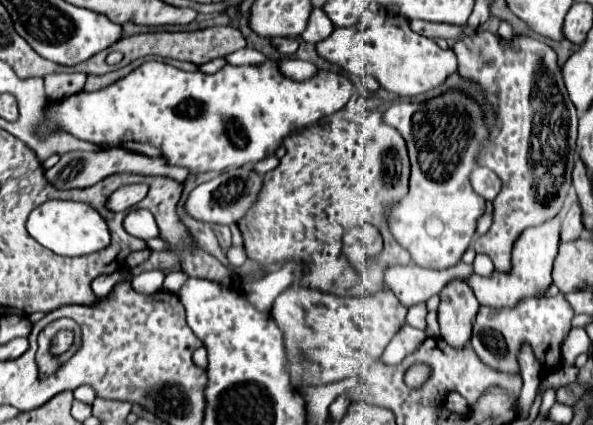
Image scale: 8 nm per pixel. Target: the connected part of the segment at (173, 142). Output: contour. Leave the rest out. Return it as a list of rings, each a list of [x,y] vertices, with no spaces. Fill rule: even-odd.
[[[145,61],[123,79],[97,89],[79,91],[59,101],[51,101],[45,109],[45,119],[37,125],[35,135],[47,139],[57,131],[65,131],[77,139],[107,145],[111,149],[127,149],[151,159],[163,157],[169,165],[185,167],[191,175],[207,171],[223,171],[227,167],[255,165],[257,161],[275,155],[283,137],[287,137],[299,125],[311,125],[343,109],[353,95],[353,83],[333,71],[319,71],[309,81],[287,79],[275,63],[263,63],[257,67],[233,67],[225,65],[213,75],[201,71],[187,73],[163,61]]]

